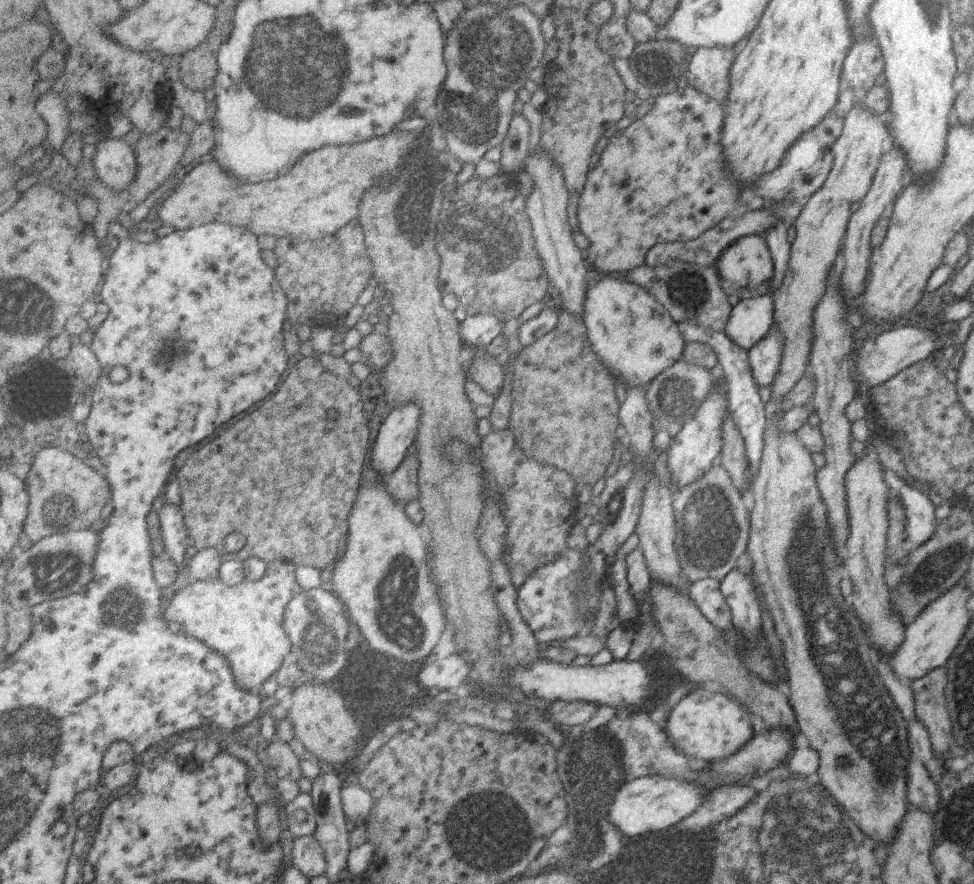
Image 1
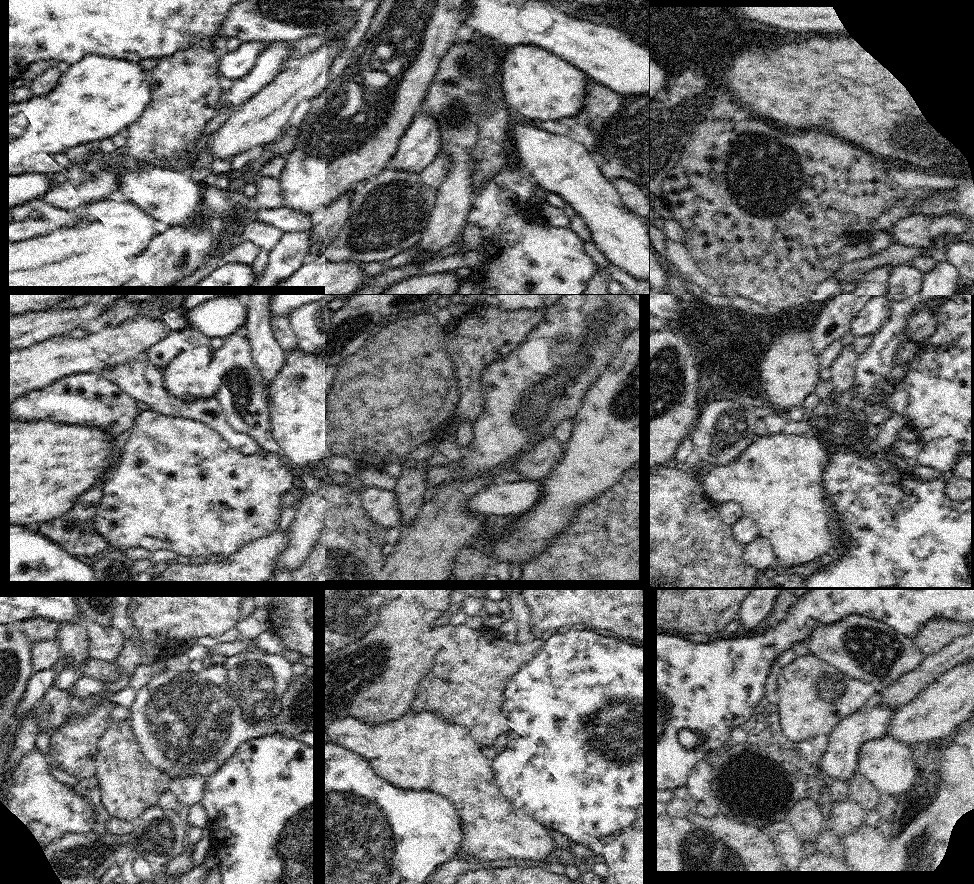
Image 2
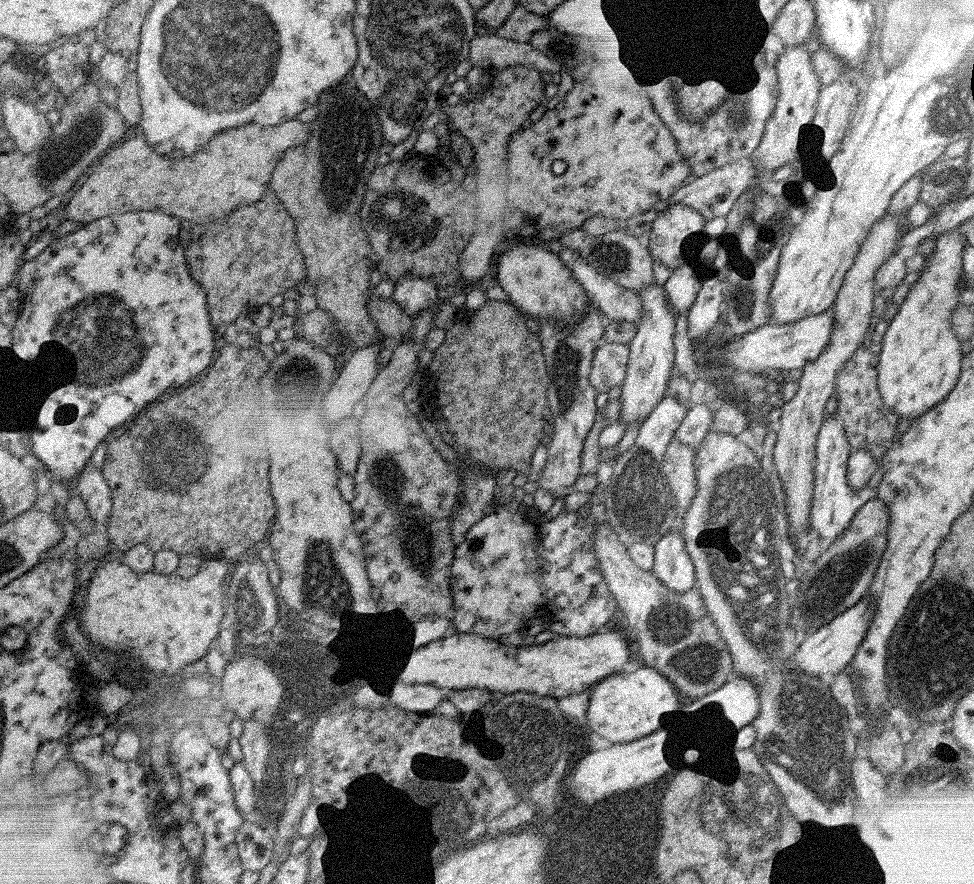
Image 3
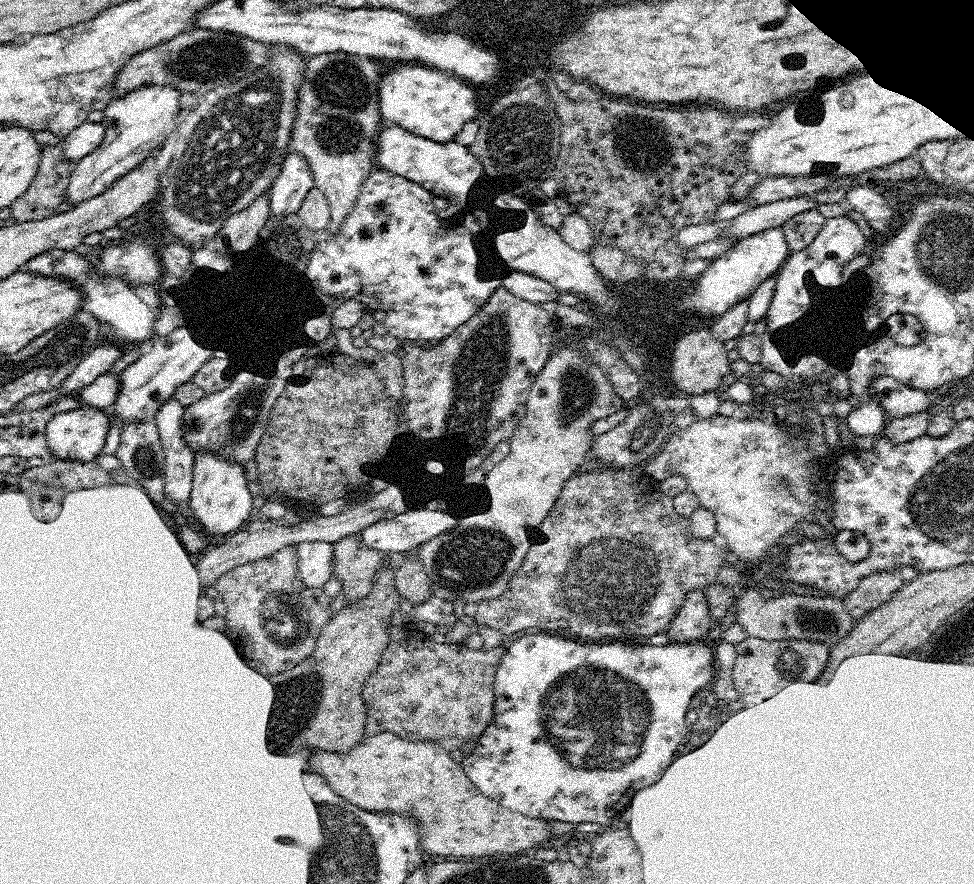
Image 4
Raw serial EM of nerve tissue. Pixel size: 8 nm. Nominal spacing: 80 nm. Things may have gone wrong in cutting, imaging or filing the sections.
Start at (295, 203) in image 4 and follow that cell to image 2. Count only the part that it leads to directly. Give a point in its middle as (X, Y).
(418, 145)

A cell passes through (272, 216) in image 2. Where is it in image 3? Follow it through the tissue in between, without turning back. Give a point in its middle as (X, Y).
(697, 422)

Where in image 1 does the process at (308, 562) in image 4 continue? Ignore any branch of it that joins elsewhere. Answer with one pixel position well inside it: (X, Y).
(478, 331)

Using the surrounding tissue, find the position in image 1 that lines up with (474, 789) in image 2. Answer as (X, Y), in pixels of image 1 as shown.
(248, 203)

